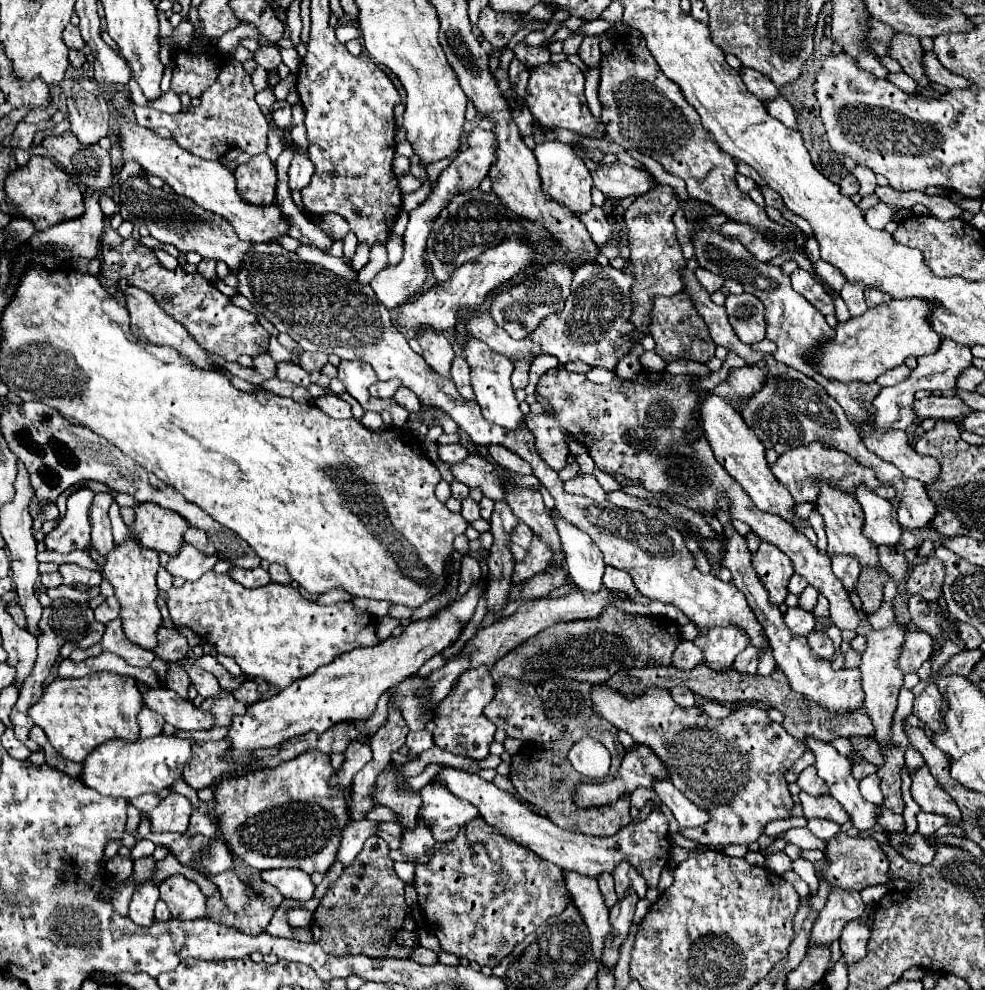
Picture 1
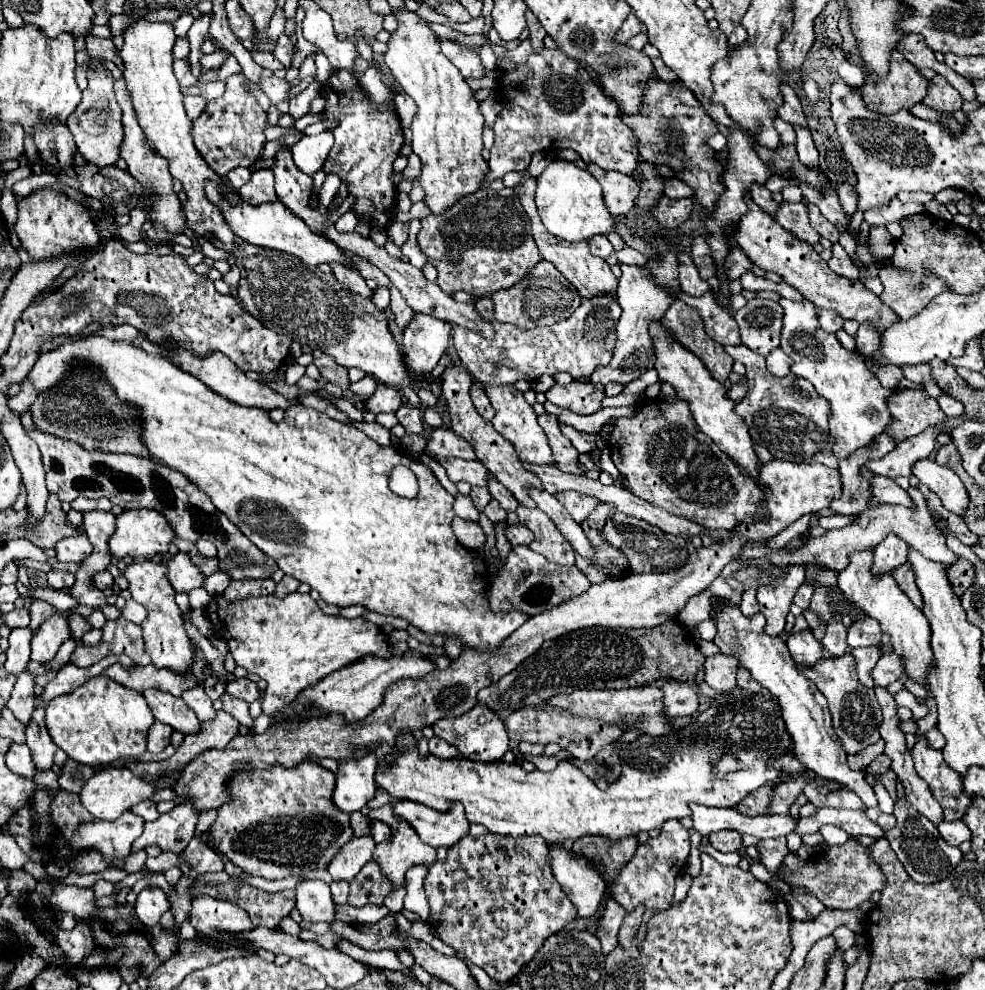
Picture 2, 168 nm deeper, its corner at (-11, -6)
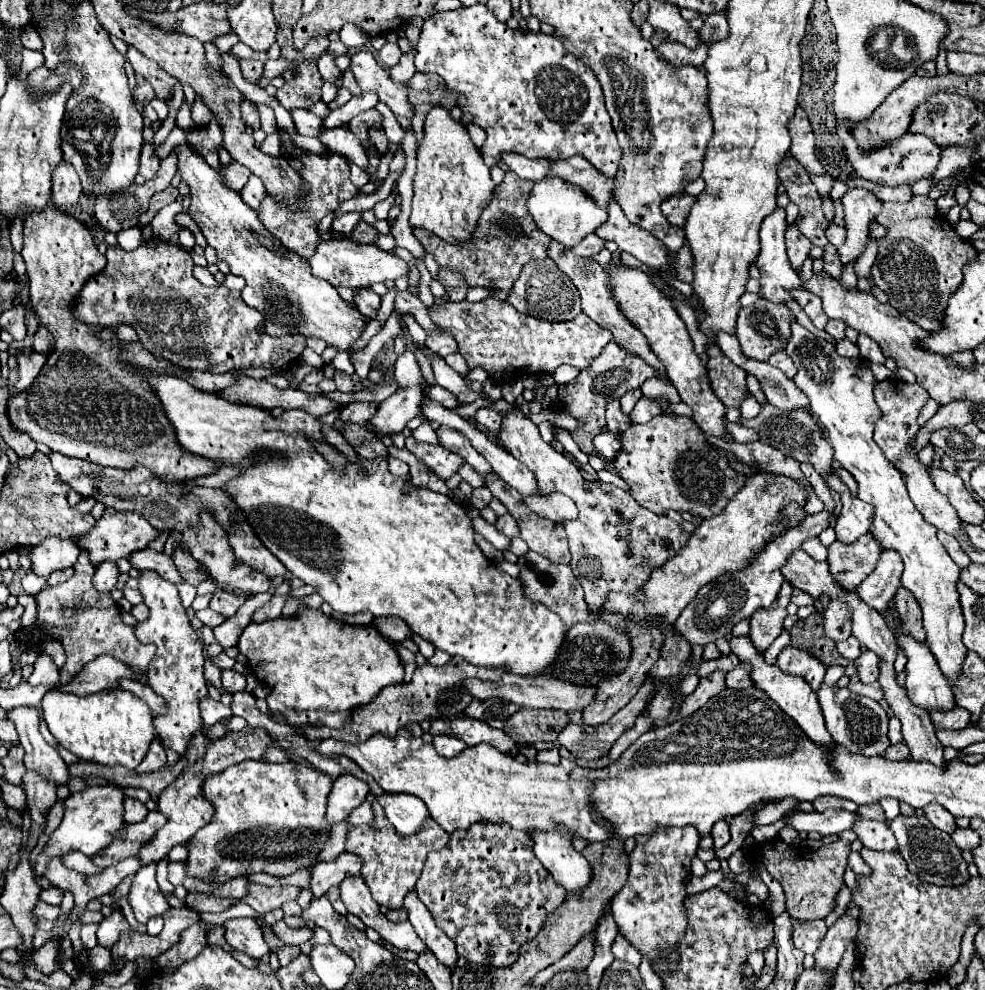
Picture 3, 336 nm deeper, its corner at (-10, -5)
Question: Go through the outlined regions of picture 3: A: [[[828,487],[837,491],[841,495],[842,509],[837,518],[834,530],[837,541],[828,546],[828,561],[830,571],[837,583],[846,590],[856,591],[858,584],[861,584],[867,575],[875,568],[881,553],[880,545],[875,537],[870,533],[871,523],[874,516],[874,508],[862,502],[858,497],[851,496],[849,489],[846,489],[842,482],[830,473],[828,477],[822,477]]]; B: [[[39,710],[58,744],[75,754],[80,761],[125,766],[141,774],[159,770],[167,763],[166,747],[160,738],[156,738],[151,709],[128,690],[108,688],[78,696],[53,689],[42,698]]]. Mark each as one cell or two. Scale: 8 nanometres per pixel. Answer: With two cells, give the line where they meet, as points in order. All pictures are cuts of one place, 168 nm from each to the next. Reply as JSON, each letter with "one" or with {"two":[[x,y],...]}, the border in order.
{"A":{"two":[[869,533],[860,535],[854,541],[848,543],[837,541]]},"B":{"two":[[155,736],[150,741],[148,749],[140,762],[133,768]]}}

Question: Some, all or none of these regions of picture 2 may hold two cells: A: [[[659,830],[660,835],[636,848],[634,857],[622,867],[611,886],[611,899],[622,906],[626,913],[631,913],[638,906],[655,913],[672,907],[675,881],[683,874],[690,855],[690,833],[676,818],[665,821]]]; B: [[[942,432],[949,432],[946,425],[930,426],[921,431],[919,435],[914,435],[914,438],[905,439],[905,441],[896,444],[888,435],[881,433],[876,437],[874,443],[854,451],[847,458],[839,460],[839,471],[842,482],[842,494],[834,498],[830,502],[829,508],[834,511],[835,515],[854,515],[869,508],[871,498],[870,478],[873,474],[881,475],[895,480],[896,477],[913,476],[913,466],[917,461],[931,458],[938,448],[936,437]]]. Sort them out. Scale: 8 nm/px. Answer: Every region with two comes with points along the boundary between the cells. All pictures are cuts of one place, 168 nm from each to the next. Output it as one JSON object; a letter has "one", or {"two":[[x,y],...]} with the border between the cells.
{"A":"one","B":{"two":[[897,444],[884,456],[869,460],[860,468],[861,474],[869,482]]}}

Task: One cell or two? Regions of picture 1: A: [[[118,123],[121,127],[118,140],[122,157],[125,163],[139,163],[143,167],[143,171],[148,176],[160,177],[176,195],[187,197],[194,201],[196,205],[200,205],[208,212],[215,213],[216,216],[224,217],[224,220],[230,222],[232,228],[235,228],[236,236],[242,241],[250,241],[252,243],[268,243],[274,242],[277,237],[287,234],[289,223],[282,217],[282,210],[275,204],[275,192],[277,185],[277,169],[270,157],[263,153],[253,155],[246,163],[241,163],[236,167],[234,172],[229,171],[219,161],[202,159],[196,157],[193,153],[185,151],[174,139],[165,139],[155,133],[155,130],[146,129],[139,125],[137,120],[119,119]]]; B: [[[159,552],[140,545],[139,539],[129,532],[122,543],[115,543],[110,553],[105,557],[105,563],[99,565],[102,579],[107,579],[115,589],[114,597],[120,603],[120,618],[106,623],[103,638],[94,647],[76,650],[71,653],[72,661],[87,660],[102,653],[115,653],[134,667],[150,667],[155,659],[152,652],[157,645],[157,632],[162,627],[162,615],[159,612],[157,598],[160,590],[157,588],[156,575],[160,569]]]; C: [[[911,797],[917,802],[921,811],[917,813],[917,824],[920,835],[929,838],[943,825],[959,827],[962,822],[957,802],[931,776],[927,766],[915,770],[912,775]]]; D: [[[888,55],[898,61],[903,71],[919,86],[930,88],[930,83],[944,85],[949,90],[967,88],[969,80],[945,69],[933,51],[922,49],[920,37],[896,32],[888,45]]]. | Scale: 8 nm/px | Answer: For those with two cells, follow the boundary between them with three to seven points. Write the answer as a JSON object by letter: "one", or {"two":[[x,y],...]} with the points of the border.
{"A":{"two":[[233,172],[236,192],[247,202],[256,205],[274,204]]},"B":{"two":[[119,619],[121,628],[129,639],[140,647],[151,650]]},"C":{"two":[[921,810],[942,814],[947,818],[948,824]]},"D":{"two":[[924,52],[921,56],[921,63],[924,76],[930,82]]}}

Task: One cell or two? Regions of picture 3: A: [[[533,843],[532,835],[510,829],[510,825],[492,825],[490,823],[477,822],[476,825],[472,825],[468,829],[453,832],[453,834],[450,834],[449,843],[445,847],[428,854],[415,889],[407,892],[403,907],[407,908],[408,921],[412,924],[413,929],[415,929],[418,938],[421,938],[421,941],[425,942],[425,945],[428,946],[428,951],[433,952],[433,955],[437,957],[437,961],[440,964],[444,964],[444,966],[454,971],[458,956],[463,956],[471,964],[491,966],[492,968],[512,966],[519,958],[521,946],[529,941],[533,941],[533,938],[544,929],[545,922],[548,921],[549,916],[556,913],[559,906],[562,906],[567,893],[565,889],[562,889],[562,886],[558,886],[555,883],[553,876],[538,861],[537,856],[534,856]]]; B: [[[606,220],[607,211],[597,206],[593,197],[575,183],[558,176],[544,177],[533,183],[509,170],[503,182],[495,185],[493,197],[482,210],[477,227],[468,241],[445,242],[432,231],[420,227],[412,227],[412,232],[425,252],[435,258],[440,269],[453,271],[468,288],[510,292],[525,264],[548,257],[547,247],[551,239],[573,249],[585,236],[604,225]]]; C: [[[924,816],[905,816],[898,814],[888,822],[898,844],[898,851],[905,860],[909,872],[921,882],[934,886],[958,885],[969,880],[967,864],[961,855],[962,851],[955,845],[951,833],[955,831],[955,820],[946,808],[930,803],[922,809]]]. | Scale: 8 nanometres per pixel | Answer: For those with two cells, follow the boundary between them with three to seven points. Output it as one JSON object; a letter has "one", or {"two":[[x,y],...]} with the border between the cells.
{"A":{"two":[[414,889],[419,900],[429,910],[436,925],[453,942],[458,955]]},"B":{"two":[[534,183],[528,193],[525,207],[534,223],[551,238]]},"C":{"two":[[924,814],[924,817],[933,826],[945,831],[949,835]]}}

